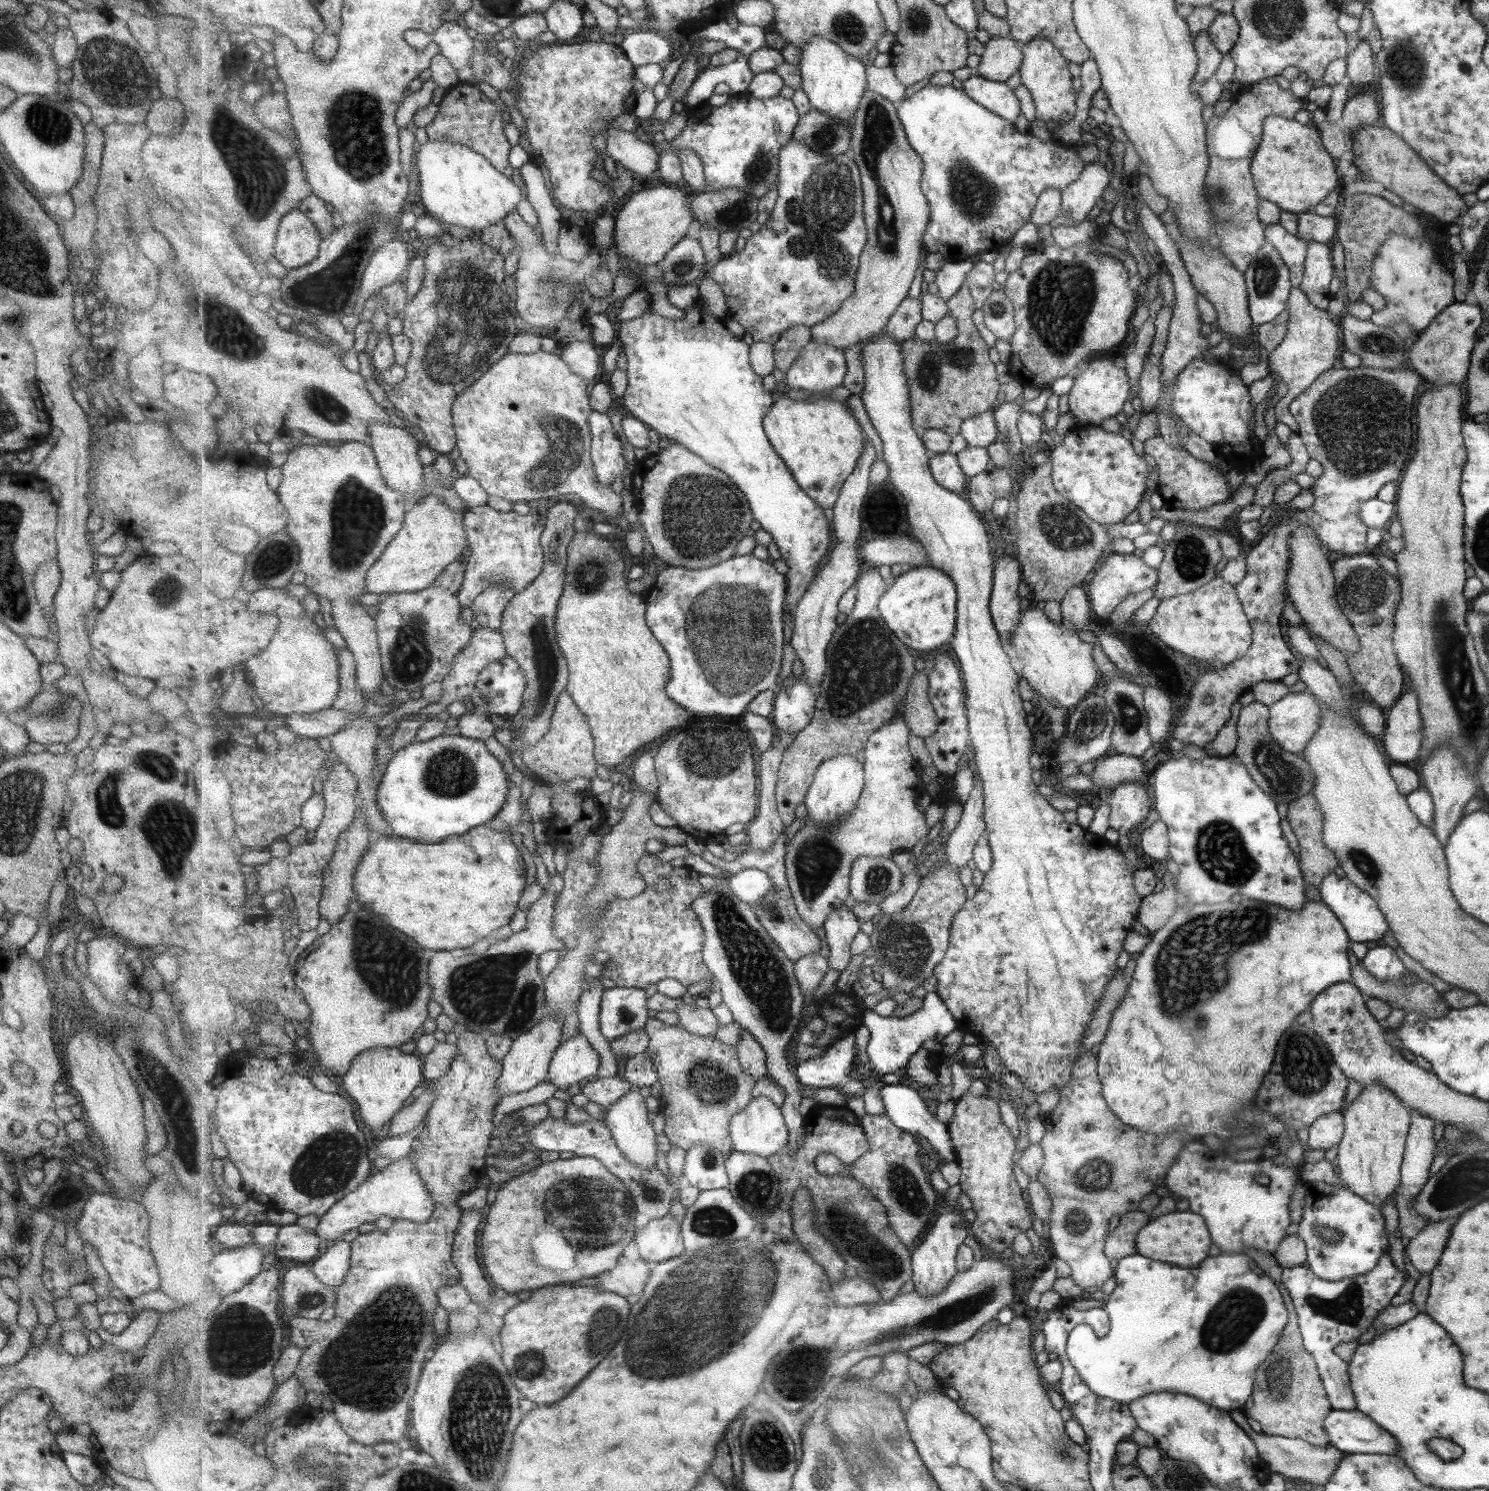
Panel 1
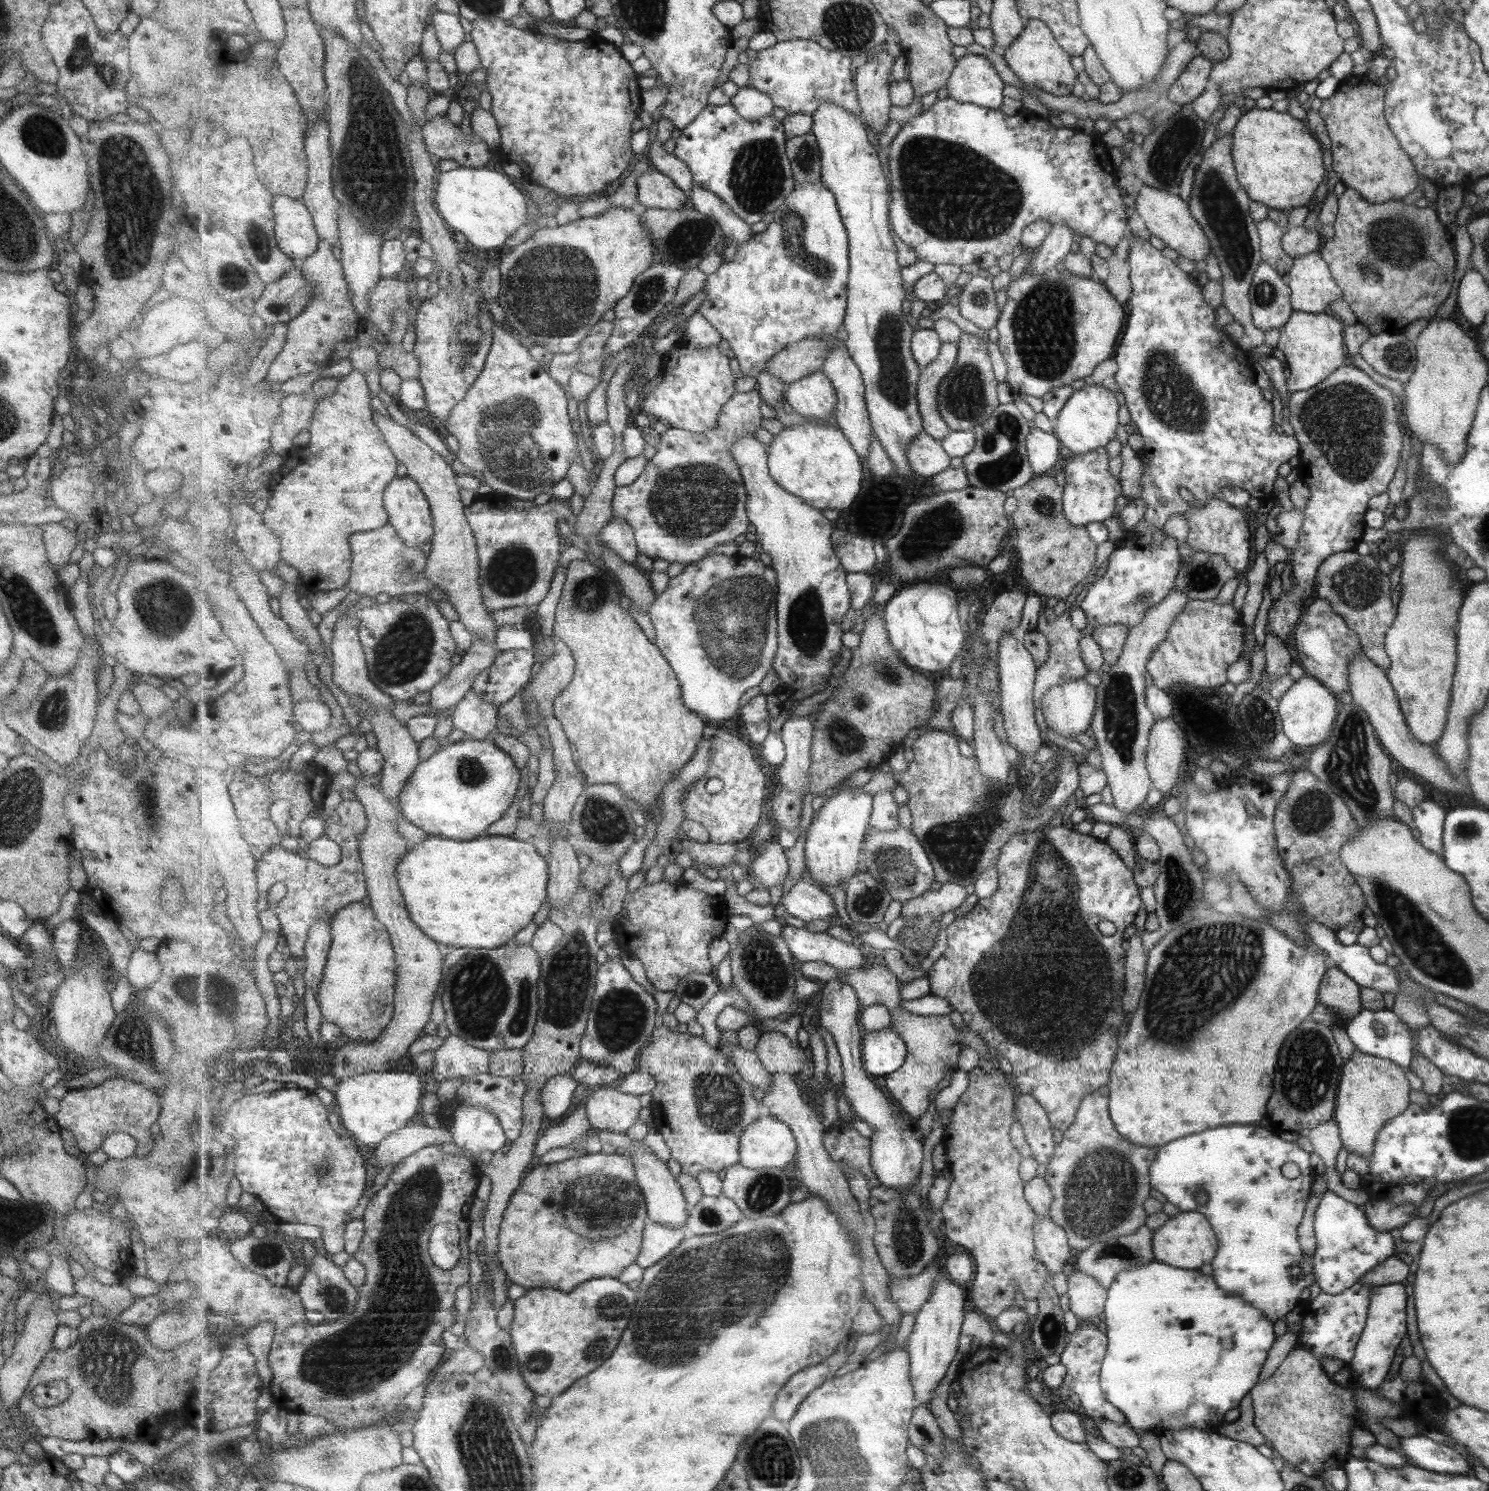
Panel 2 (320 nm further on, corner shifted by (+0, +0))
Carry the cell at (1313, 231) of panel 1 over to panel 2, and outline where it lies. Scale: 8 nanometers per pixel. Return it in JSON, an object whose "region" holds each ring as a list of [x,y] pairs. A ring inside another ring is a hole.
{"region":[[[1303,226],[1286,227],[1280,238],[1281,248],[1290,259],[1318,252],[1322,242],[1323,237],[1318,228],[1309,230]]]}

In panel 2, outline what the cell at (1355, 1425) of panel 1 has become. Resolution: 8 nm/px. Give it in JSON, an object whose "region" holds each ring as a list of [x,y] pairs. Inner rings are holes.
{"region":[[[1425,1436],[1399,1438],[1399,1454],[1410,1459],[1414,1466],[1437,1474],[1468,1475],[1472,1470],[1465,1457],[1455,1450],[1435,1444]]]}

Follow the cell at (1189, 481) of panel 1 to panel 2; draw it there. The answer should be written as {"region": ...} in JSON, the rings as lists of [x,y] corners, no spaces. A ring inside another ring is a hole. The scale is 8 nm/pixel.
{"region":[[[1181,488],[1181,496],[1189,502],[1191,509],[1185,511],[1185,518],[1188,524],[1188,534],[1185,543],[1195,551],[1207,552],[1210,554],[1219,554],[1223,556],[1225,562],[1241,573],[1247,570],[1249,556],[1251,556],[1251,532],[1247,526],[1247,520],[1242,512],[1231,507],[1231,505],[1216,499],[1215,497],[1207,498],[1205,503],[1195,501],[1187,489]]]}

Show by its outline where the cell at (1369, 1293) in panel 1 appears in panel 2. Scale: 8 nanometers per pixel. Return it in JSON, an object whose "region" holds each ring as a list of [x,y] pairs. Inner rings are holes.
{"region":[[[1357,1281],[1355,1285],[1335,1295],[1316,1290],[1311,1297],[1309,1310],[1301,1312],[1300,1330],[1308,1332],[1303,1351],[1312,1350],[1318,1359],[1327,1356],[1339,1358],[1344,1365],[1347,1365],[1354,1356],[1355,1346],[1366,1325],[1368,1298],[1371,1296],[1372,1287],[1372,1285]]]}

